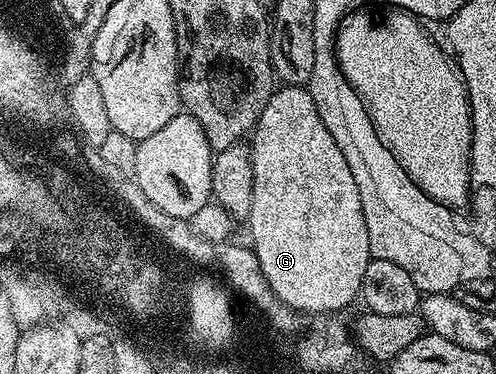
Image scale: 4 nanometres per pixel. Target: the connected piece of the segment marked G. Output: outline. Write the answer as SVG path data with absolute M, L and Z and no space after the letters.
M281 86L271 94L251 133L251 166L255 170L255 190L251 190L247 227L263 278L267 278L274 294L297 312L340 313L340 308L361 295L363 273L371 259L367 218L363 218L363 202L351 166L347 166L343 150L335 146L335 138L323 126L308 87Z

